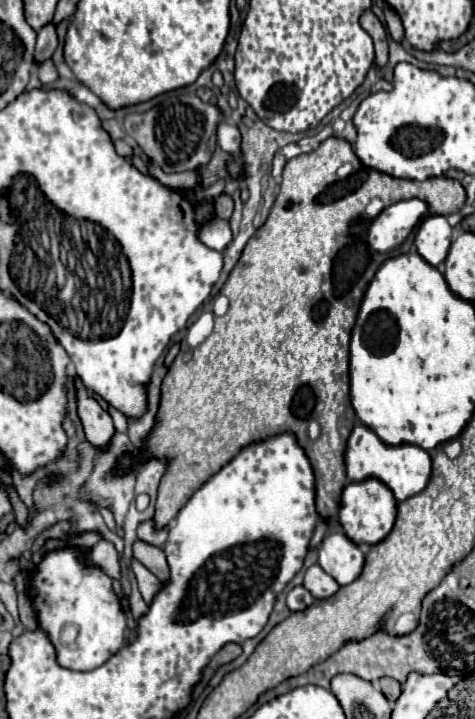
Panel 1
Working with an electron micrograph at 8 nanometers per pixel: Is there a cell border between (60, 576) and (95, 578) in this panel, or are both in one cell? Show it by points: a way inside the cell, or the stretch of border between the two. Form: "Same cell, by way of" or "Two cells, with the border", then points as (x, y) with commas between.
Same cell, by way of (66, 590), (82, 589)

